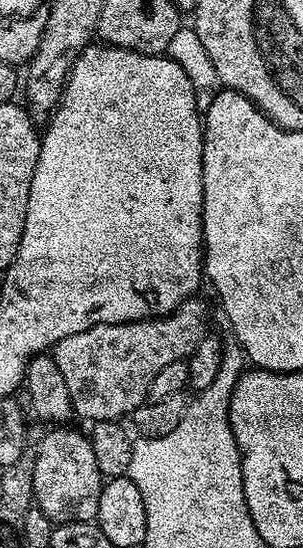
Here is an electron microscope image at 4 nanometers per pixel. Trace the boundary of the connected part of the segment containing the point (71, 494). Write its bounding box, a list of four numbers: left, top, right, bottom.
[33,428,103,525]

